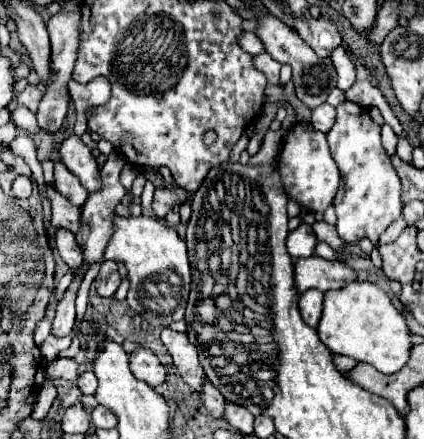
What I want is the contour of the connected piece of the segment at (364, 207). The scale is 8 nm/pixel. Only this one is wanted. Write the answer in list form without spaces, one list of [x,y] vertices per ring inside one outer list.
[[[345,100],[337,106],[337,120],[327,134],[331,156],[337,162],[343,178],[343,186],[339,188],[333,206],[337,210],[337,232],[347,244],[361,238],[369,238],[373,244],[377,244],[385,228],[403,210],[401,180],[381,146],[379,132],[381,128],[371,120],[365,108]]]

